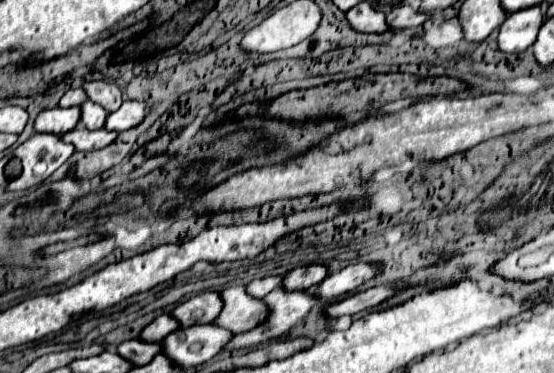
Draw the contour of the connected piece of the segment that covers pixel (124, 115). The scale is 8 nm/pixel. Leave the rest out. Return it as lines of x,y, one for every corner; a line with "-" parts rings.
126,100
116,112
108,114
106,128
114,132
124,132
130,128
136,128
148,114
148,104
138,100

